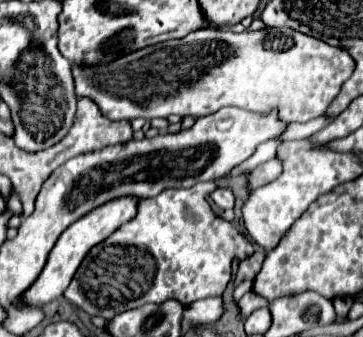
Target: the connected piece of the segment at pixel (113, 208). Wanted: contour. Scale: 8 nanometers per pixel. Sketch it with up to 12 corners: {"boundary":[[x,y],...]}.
{"boundary":[[115,198],[63,232],[21,302],[63,296],[85,254],[137,212]]}

